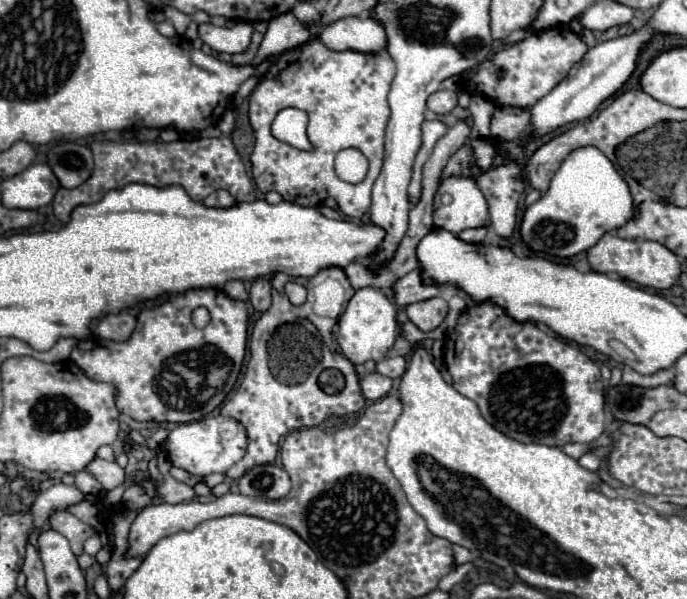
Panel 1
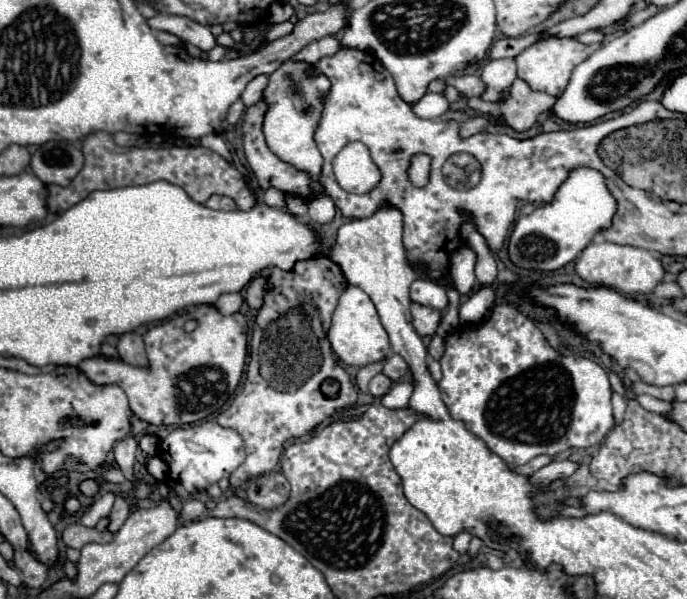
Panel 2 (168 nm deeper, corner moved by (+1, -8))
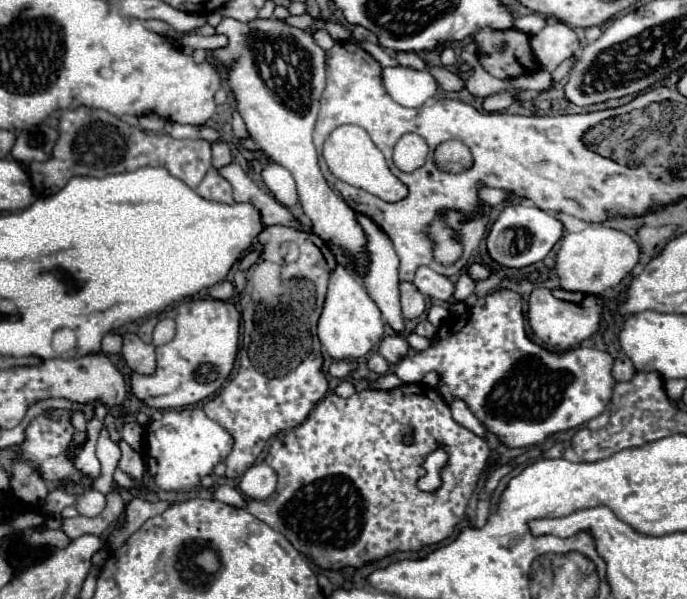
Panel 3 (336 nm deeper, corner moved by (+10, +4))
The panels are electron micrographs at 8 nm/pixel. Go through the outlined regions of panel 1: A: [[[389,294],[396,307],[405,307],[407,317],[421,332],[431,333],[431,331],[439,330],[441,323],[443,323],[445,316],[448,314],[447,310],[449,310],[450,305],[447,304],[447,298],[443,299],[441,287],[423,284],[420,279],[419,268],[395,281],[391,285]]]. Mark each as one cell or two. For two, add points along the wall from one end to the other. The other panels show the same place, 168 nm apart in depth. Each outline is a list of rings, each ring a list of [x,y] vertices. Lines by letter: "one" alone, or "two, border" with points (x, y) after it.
A: two, border (441, 295), (421, 301), (414, 301), (405, 307)

